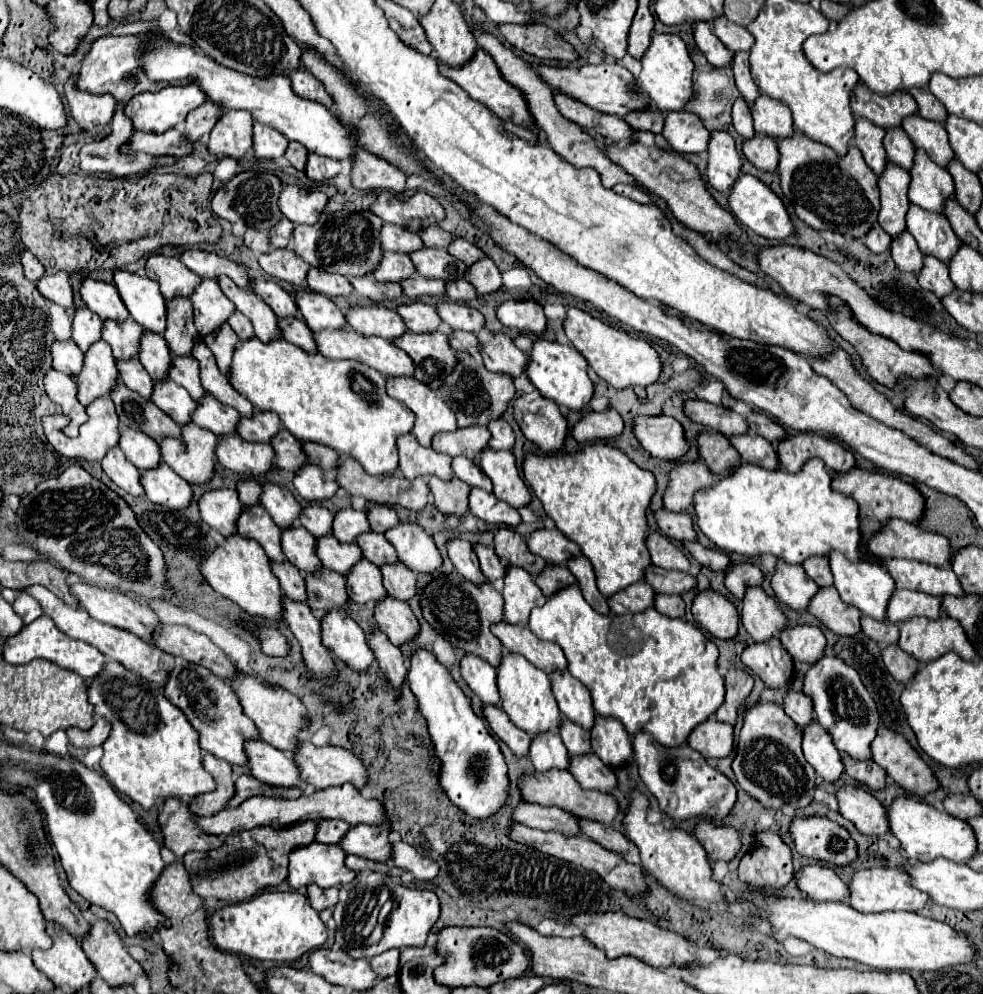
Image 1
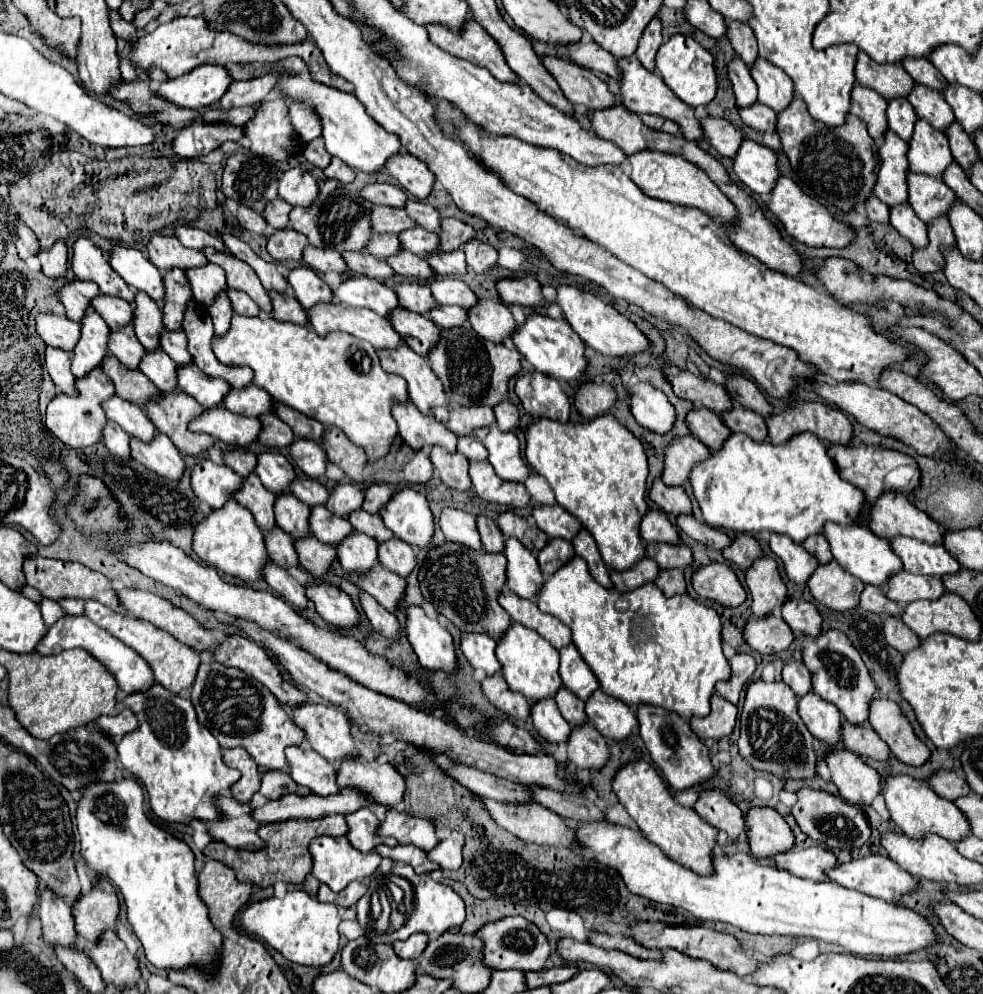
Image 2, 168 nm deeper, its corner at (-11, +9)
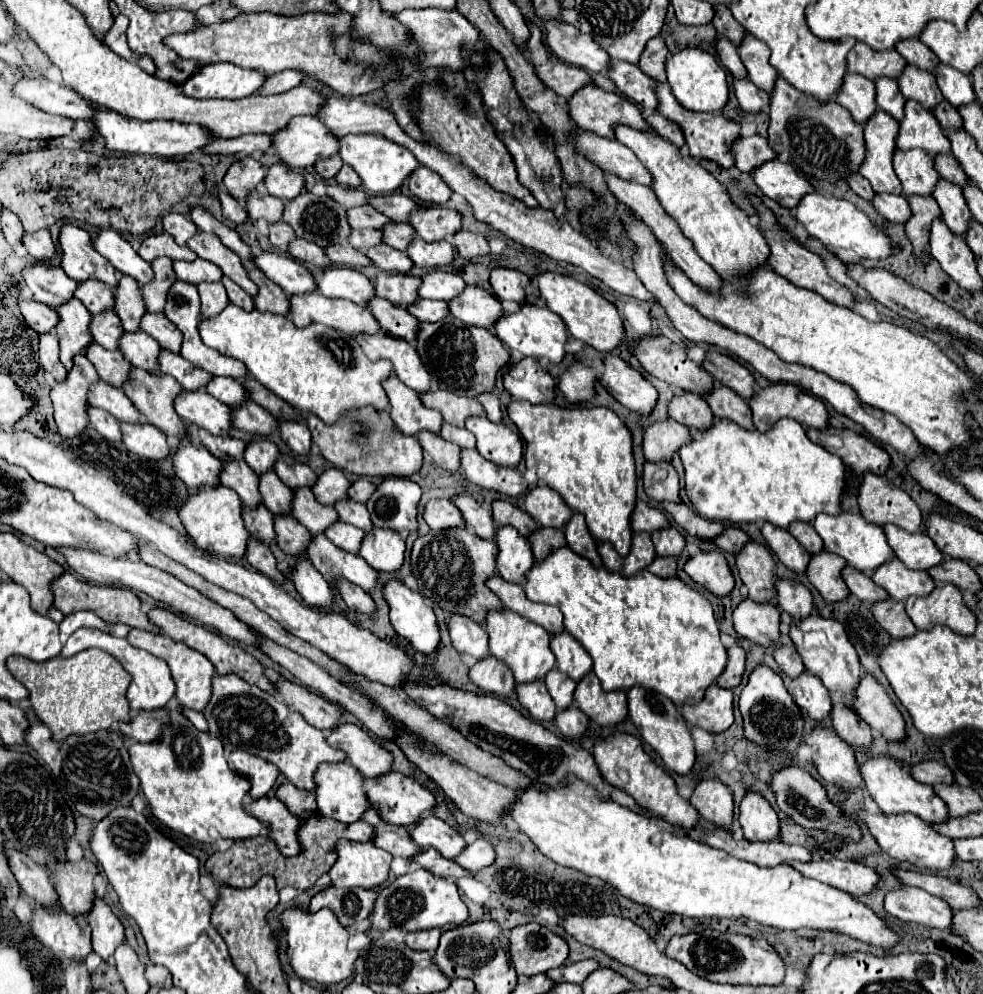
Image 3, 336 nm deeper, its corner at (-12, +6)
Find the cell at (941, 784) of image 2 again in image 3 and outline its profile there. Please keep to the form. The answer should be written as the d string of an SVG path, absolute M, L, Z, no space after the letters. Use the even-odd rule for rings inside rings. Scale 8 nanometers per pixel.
M925 760L925 762L919 762L919 764L913 764L911 766L911 776L917 780L917 782L923 782L923 784L953 784L953 774L951 770L941 764L941 762L935 762L935 760Z

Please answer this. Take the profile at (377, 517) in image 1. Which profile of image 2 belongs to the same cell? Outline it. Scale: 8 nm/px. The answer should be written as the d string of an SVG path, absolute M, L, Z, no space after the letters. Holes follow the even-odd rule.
M370 485L366 491L364 491L364 511L372 513L372 515L380 515L380 509L392 499L392 491L388 485Z

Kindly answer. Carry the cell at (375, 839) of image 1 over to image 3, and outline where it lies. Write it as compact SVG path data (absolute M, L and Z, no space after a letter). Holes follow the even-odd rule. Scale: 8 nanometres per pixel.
M433 814L425 816L421 822L417 822L417 826L411 830L411 838L423 850L435 848L445 858L455 858L467 846L465 838L455 828L451 828L449 824L445 824L441 818L437 818Z

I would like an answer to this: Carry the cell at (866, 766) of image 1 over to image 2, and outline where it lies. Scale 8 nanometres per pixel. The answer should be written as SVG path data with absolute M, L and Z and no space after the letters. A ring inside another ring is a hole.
M842 723L842 743L848 751L852 751L860 757L870 757L876 761L890 759L888 745L868 725L852 727L850 723Z

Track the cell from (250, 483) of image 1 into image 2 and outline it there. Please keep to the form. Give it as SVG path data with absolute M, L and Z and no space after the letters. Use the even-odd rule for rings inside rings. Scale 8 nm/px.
M228 449L224 451L224 461L230 469L234 469L242 479L246 479L250 473L256 471L256 455L248 449L244 451L234 451L234 449Z

